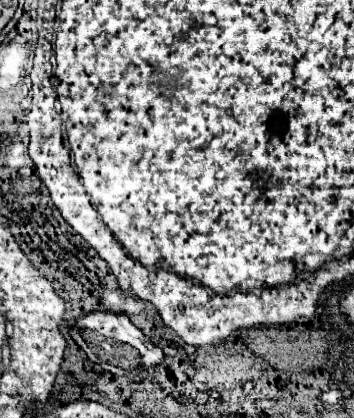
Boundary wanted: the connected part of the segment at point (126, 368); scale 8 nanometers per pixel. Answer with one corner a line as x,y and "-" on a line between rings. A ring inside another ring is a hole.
90,312
78,320
74,328
70,328
72,338
78,342
78,346
88,354
88,358
102,366
102,370
114,374
114,376
124,376
130,374
138,368
152,368
164,362
164,352
152,344
152,340
136,328
126,314
112,314
112,312
-
78,326
78,332
76,332

